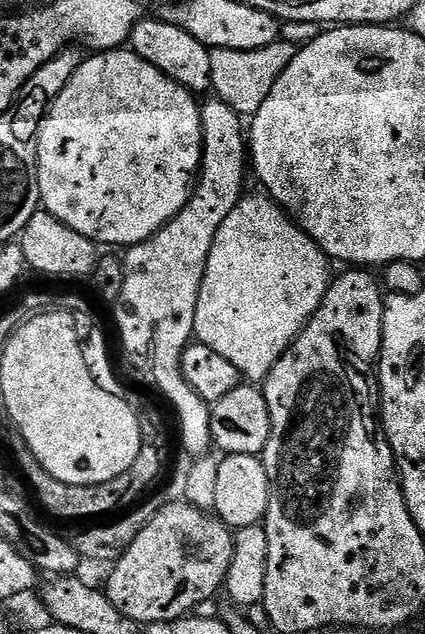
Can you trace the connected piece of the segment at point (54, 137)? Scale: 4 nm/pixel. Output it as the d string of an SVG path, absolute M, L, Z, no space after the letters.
M120 47L110 51L99 51L88 56L77 67L73 79L65 83L60 93L54 94L49 108L43 115L39 125L39 200L42 208L81 235L85 235L100 247L106 245L123 245L130 247L149 239L156 231L172 221L187 205L187 200L197 184L199 166L203 162L203 125L200 113L200 102L192 90L167 77L157 67L153 67L145 59L141 59L130 48Z

